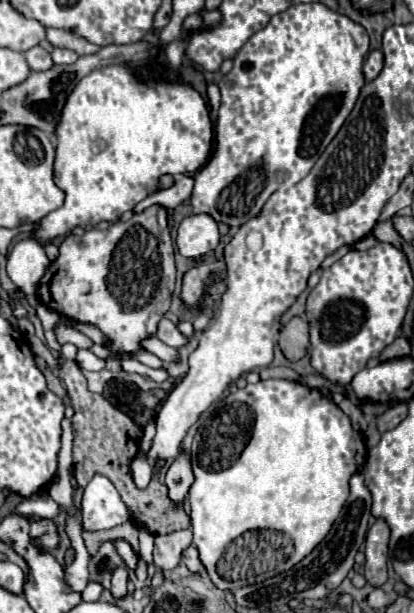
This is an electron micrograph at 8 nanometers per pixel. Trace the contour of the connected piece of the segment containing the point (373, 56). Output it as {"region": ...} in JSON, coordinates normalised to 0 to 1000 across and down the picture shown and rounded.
{"region":[[[901,82],[891,85],[882,104],[877,104],[877,117],[882,117],[882,127],[886,131],[901,131],[925,111],[925,85],[920,82]]]}

